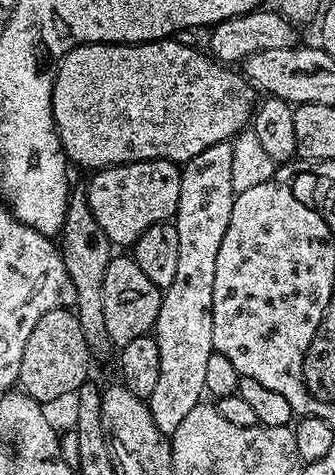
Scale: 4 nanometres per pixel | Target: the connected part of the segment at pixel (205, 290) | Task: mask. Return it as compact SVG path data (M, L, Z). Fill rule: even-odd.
M232 141L220 142L219 144L211 144L211 148L203 148L203 152L199 152L199 156L195 156L190 162L181 166L181 191L179 192L179 204L175 215L175 225L179 232L179 265L175 268L175 280L170 286L164 287L161 295L161 307L159 308L159 316L157 317L157 325L155 327L155 337L159 344L159 381L155 384L155 392L151 392L151 396L147 399L149 403L149 411L155 420L155 424L159 428L159 432L163 432L166 436L171 436L175 432L175 428L179 428L183 416L187 416L187 412L191 412L191 408L202 405L203 399L206 397L205 385L203 380L207 373L207 360L211 360L211 356L215 352L213 349L213 297L215 296L215 256L219 256L219 244L223 244L223 235L227 232L227 224L231 224L231 208L233 207L233 199L235 191L231 184L231 152L233 151Z

